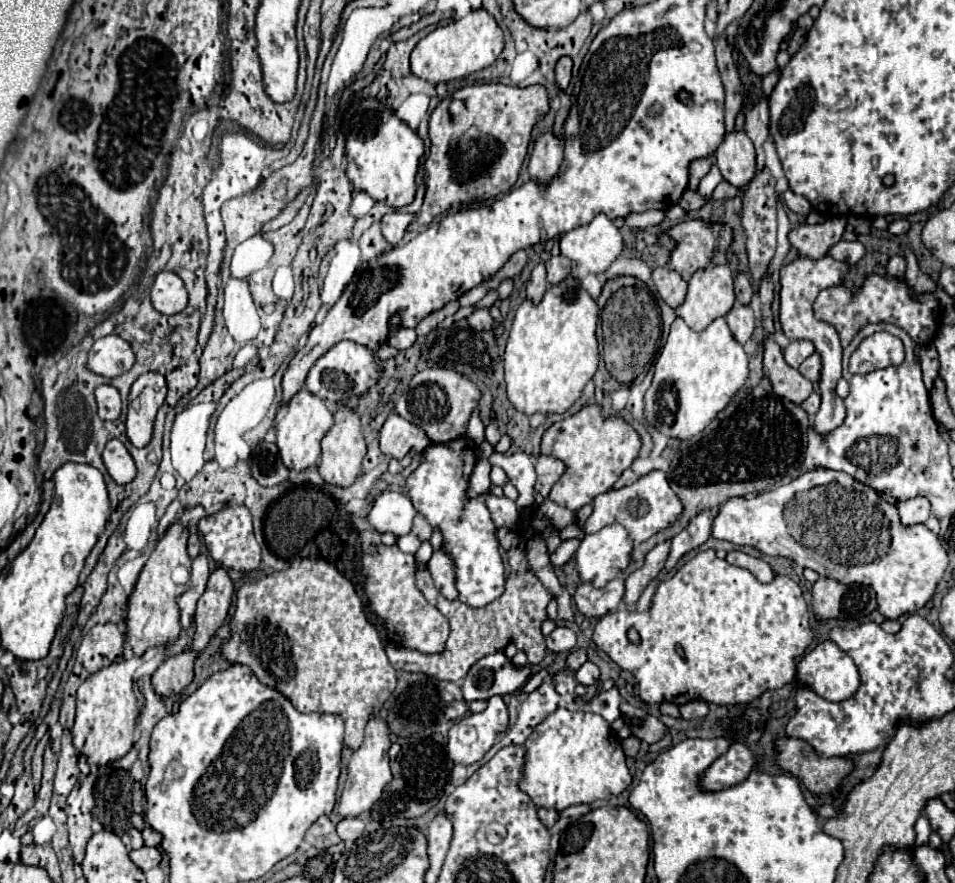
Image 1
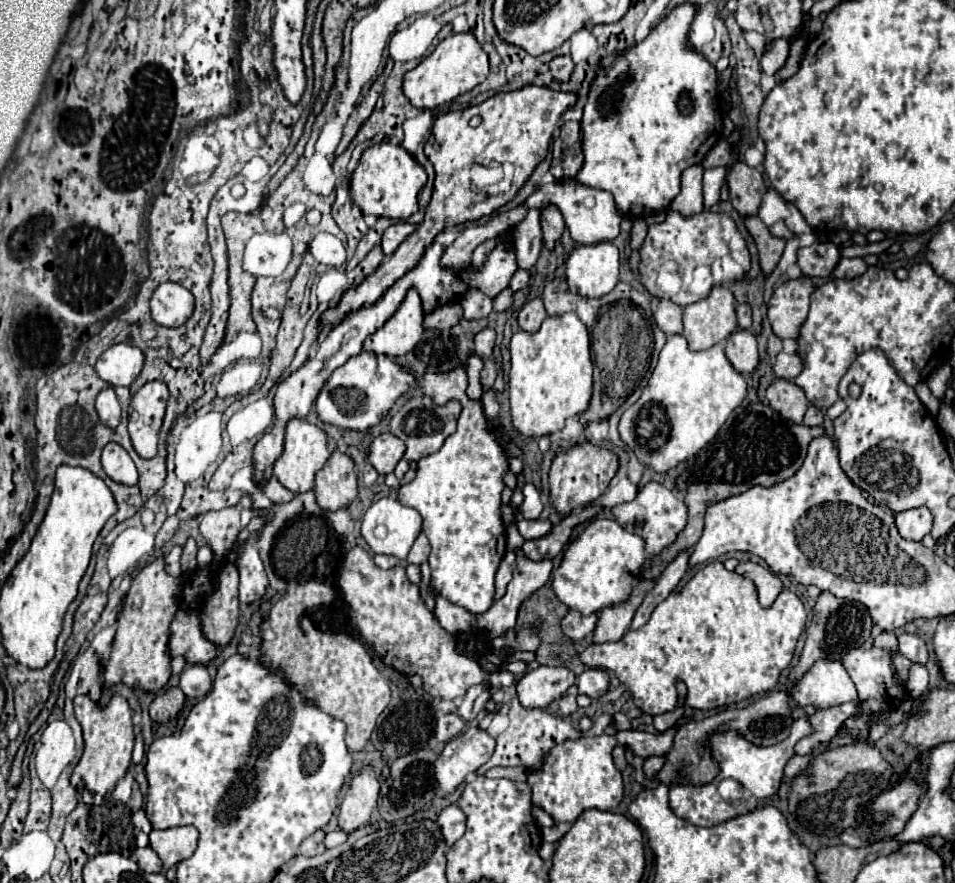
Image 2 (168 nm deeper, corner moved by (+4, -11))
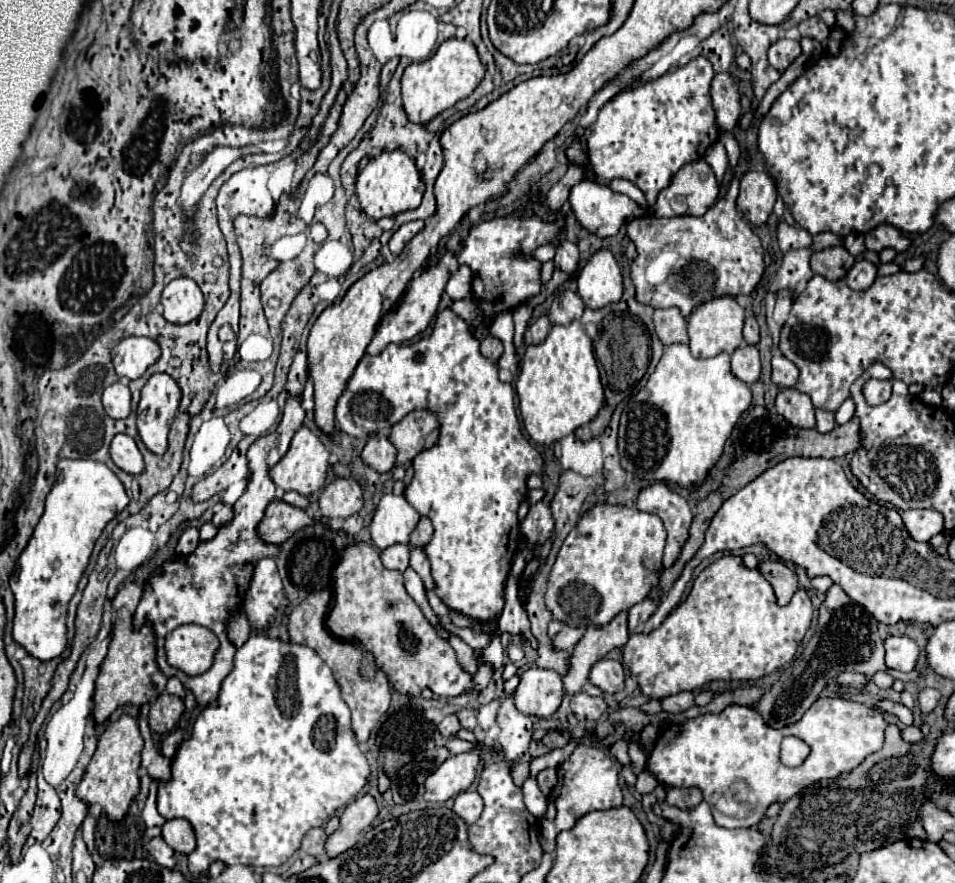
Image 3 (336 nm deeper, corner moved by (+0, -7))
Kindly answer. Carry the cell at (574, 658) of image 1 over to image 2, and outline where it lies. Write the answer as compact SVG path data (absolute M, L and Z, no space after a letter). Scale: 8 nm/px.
M538 666L516 682L516 694L524 708L548 708L574 684L574 674L564 666Z

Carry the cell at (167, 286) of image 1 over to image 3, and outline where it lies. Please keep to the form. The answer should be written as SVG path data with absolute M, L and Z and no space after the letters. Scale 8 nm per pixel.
M190 278L172 280L162 292L164 318L172 324L188 324L196 320L204 308L204 296L198 284Z

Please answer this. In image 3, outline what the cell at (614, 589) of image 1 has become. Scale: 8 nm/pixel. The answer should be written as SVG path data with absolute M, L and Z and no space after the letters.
M552 620L550 626L548 626L548 636L554 644L554 648L558 650L574 650L574 646L578 644L578 640L582 638L586 630L582 630L582 626L566 626L564 622L558 622L558 620Z

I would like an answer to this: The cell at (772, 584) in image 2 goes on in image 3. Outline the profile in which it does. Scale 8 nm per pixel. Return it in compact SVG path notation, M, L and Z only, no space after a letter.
M760 562L758 566L760 574L772 584L776 600L780 606L786 606L792 598L792 594L798 590L798 578L796 574L786 568L782 562Z

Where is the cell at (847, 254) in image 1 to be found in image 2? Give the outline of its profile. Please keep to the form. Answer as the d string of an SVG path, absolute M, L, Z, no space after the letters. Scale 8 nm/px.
M840 258L838 266L834 268L834 278L842 278L842 280L852 280L858 278L866 272L866 262L862 258Z

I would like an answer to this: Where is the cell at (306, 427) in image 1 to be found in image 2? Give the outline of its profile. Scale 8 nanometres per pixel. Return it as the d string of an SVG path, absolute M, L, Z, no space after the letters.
M294 418L288 422L286 426L286 440L284 440L284 452L282 456L274 462L272 474L278 478L278 482L288 488L294 494L302 494L314 488L314 476L316 472L326 464L326 460L330 458L330 450L326 446L326 434L322 428Z

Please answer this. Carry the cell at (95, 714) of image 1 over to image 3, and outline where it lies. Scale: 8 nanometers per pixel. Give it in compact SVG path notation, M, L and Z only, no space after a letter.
M122 714L116 722L108 722L106 730L98 738L96 752L86 766L86 772L76 788L76 796L88 806L98 804L108 814L110 820L120 820L128 812L130 802L140 790L138 768L140 768L140 752L144 740L138 730L138 722L130 714Z

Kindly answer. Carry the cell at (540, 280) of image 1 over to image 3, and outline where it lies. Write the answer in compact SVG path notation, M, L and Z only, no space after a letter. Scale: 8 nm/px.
M542 314L534 324L530 324L528 326L528 330L524 332L524 342L526 344L540 344L544 338L546 338L546 334L550 332L550 328L552 328L552 324L550 324L550 320L548 320L548 314Z

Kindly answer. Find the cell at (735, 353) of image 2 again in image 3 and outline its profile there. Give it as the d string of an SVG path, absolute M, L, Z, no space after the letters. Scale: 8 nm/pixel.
M740 344L738 350L732 352L732 372L744 380L746 384L752 384L760 376L760 354L756 346Z

